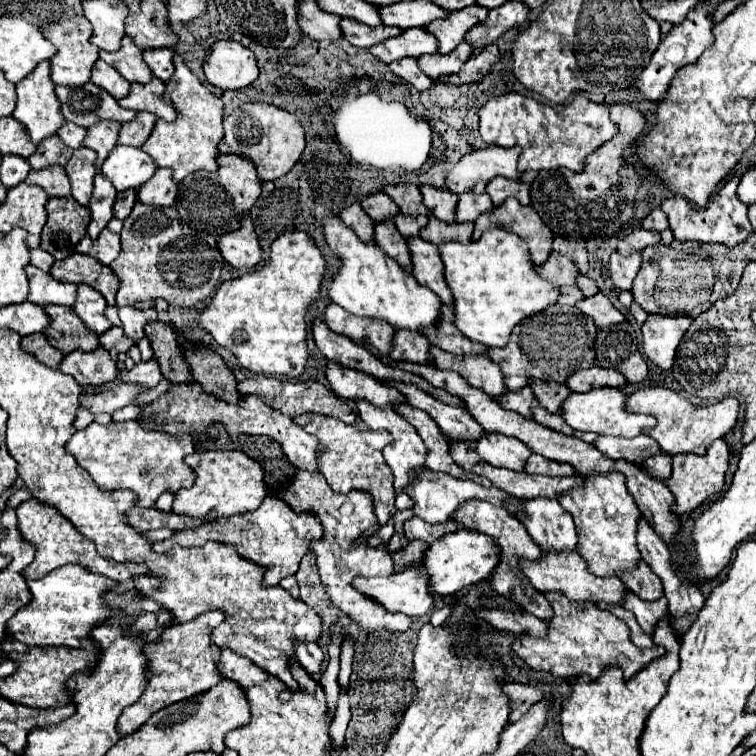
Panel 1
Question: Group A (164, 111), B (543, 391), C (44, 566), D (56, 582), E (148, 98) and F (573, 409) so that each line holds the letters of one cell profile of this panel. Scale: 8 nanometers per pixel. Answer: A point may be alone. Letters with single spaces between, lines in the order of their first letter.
A E
B
C
D
F

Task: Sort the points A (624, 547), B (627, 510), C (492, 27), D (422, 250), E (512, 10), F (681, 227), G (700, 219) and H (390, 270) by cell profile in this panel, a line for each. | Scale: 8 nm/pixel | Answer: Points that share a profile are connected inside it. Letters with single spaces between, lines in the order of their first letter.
A B
C E
D
F G
H

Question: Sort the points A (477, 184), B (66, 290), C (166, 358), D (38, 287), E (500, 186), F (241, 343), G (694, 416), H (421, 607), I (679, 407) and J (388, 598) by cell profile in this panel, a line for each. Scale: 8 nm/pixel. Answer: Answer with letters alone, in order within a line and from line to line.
A
B D
C
E
F
G I
H J

